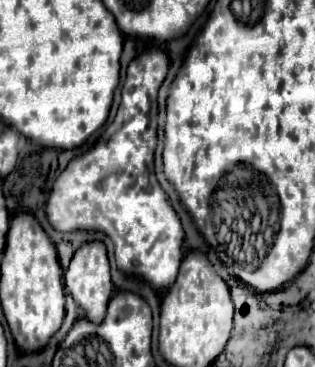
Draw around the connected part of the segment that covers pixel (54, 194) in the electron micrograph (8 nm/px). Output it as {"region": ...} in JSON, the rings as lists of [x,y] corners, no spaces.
{"region":[[[152,48],[128,64],[126,84],[122,86],[122,102],[112,126],[104,132],[104,140],[100,140],[90,152],[76,156],[66,170],[58,176],[52,186],[46,216],[54,230],[58,232],[102,232],[106,234],[116,248],[116,264],[124,274],[142,276],[156,290],[168,290],[178,276],[178,268],[182,262],[182,240],[184,230],[180,218],[172,210],[164,190],[160,188],[154,176],[154,148],[156,148],[156,124],[158,124],[158,90],[168,72],[168,56],[160,48]]]}

